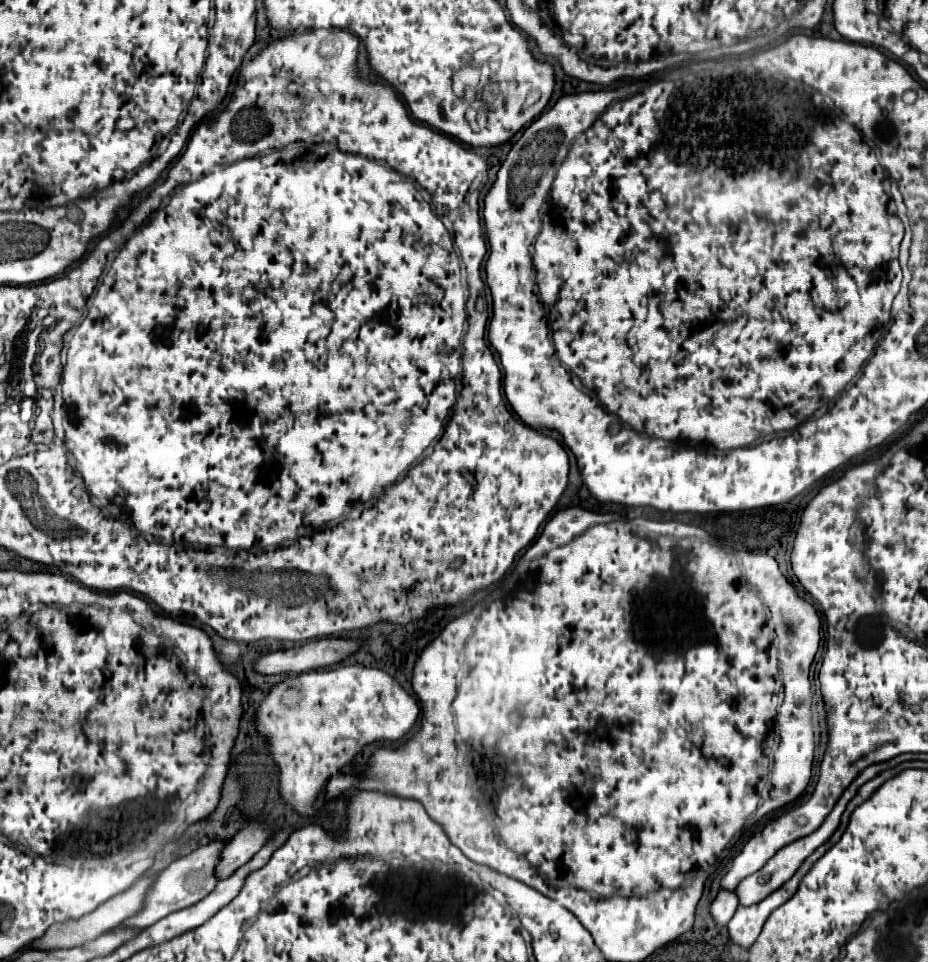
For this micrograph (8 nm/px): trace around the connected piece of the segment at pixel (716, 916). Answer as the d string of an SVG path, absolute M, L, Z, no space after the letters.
M720 891L710 905L710 915L716 925L726 925L738 907L738 899L732 891Z

